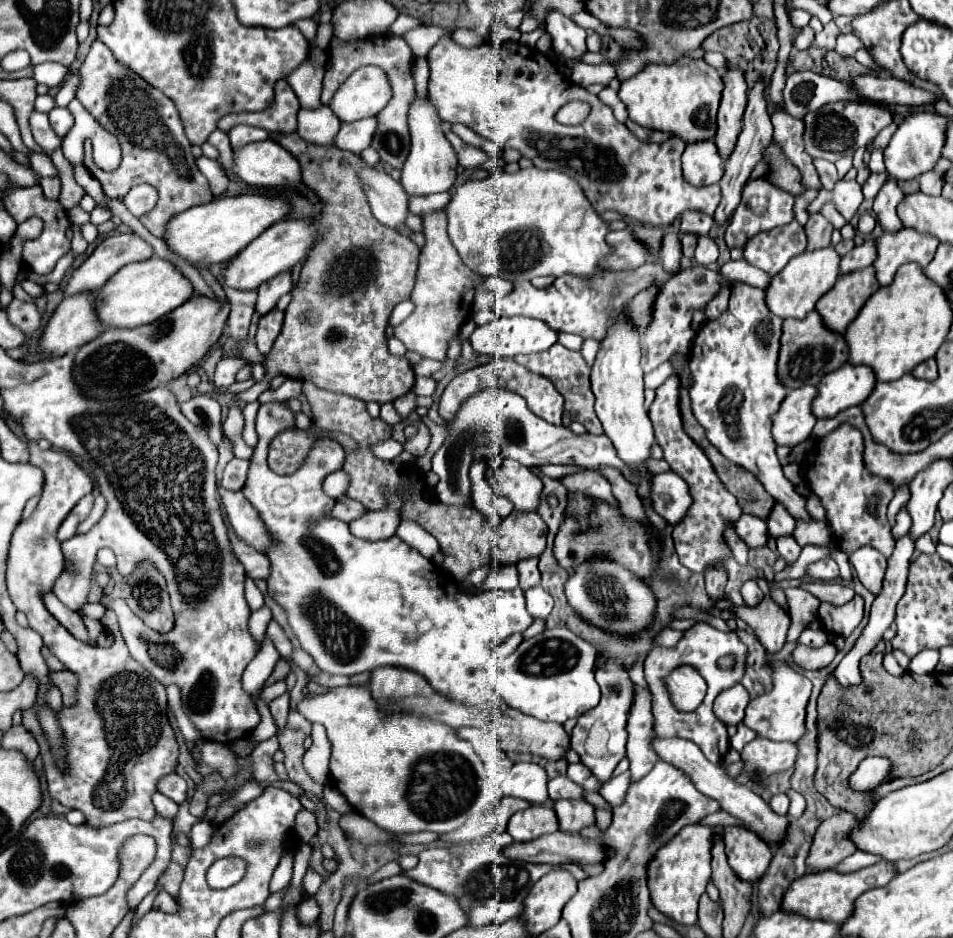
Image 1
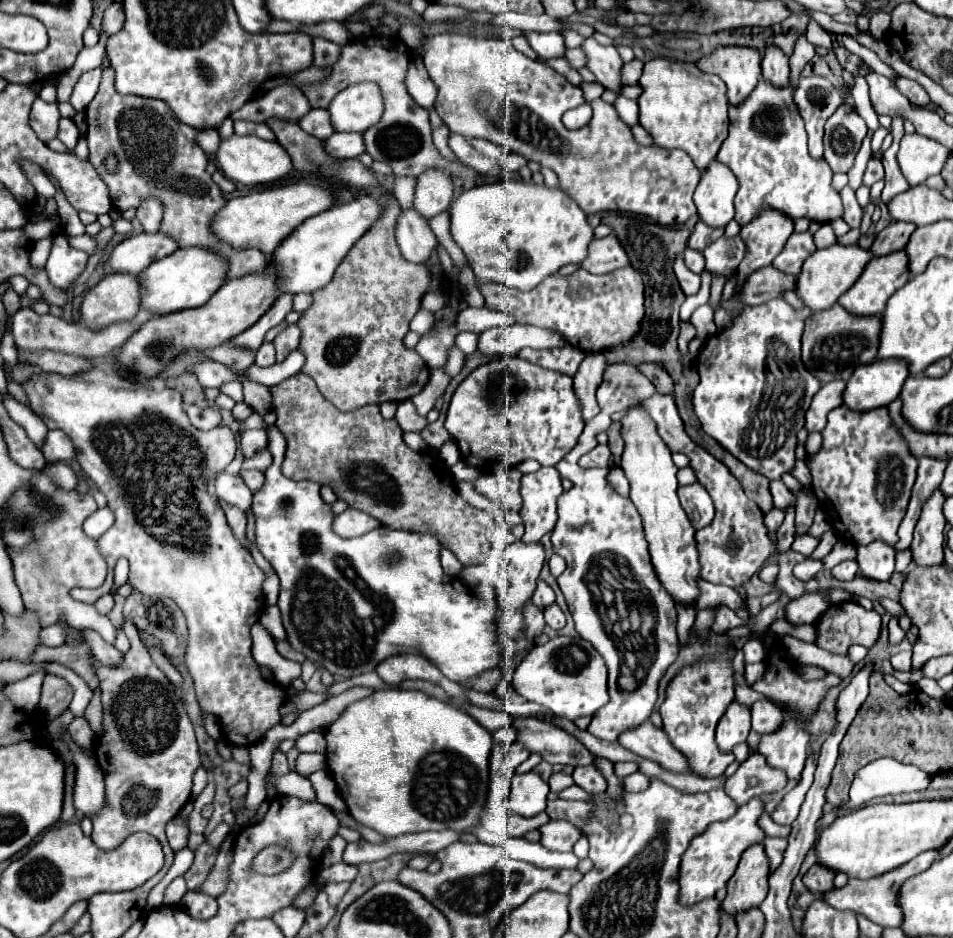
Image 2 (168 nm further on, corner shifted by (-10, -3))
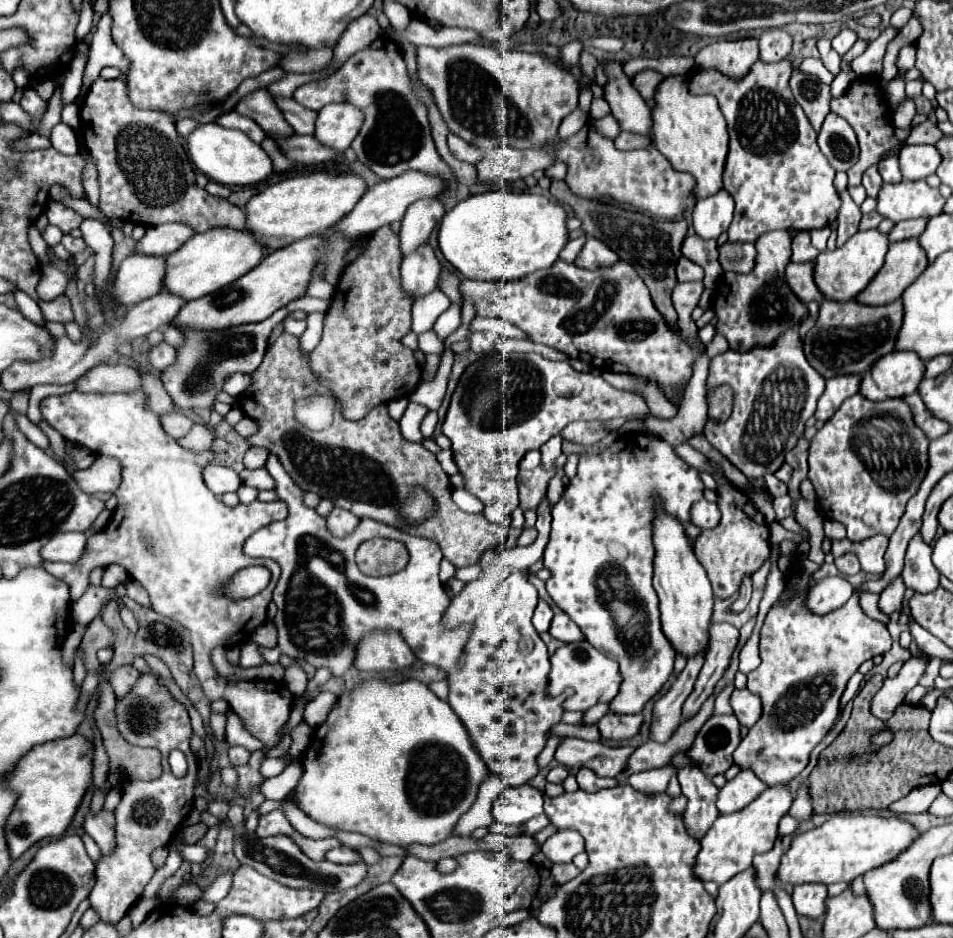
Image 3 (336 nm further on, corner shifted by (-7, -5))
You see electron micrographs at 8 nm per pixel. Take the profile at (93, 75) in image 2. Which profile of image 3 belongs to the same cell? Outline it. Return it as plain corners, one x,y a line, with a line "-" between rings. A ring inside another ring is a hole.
105,14
97,22
97,32
91,42
91,58
85,68
81,92
87,92
87,88
99,78
101,68
107,64
121,64
121,72
123,74
129,72
129,60
123,56
123,52
117,46
113,46
109,28
111,28
111,18
109,18
109,14

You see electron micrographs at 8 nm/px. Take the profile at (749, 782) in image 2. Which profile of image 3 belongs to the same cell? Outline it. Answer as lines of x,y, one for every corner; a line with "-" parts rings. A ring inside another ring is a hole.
741,770
733,780
729,780
717,794
719,814
733,814
753,802
767,786
751,774
751,770

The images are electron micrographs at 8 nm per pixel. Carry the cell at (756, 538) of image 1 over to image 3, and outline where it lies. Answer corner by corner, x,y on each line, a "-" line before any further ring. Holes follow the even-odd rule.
785,494
781,498
775,498
773,500
773,508
777,512
777,520
781,520
785,516
791,516
793,510
791,510
791,498
789,498
789,494

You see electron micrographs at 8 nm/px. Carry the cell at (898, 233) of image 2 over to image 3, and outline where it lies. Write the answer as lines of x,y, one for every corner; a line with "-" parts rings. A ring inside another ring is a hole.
913,218
913,220
897,222
895,228
889,232
889,240
899,242
899,240
907,240
907,238
917,238
923,234
925,226
927,226
927,218

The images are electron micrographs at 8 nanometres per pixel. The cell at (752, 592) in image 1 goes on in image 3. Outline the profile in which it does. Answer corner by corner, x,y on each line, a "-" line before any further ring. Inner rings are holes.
801,436
797,446
785,454
785,462
789,462
793,466
793,478
789,482
789,496
791,498
799,496
795,492
799,492
801,480
807,478
807,470
809,470
807,468
807,454
809,454
809,440
805,436

